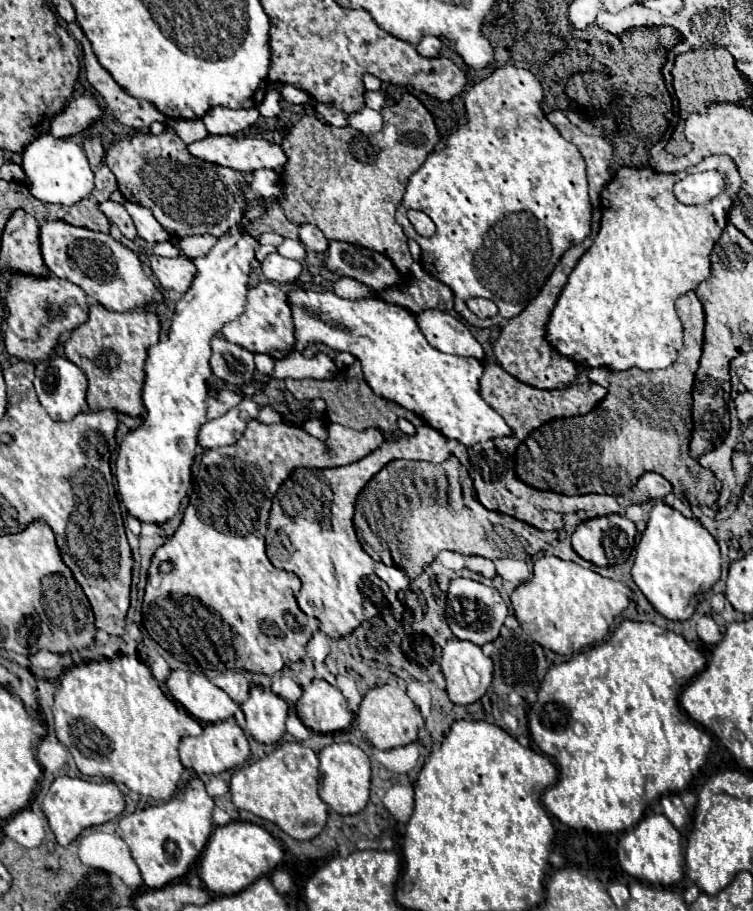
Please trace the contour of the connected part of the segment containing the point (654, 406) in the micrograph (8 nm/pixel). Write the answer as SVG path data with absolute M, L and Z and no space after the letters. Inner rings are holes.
M682 295L676 301L676 311L684 327L684 347L678 351L677 359L668 369L630 369L616 373L606 367L588 367L584 369L584 375L608 389L608 395L596 405L596 409L586 415L575 416L574 419L554 419L532 431L534 438L528 437L525 440L532 439L532 445L538 445L540 449L542 447L544 459L556 475L556 483L560 487L558 494L628 495L644 473L654 471L664 475L674 487L682 485L682 491L690 505L712 507L718 501L720 483L716 475L712 471L706 471L689 455L692 423L687 421L692 421L692 397L676 397L676 393L683 390L691 392L694 384L702 354L704 309L696 295ZM682 453L686 453L684 463Z

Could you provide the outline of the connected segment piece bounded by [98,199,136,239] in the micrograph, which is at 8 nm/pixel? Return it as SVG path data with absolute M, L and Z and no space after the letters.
M108 199L108 201L98 203L98 209L108 217L110 223L114 223L116 227L120 227L120 231L122 231L124 237L128 237L128 239L136 237L136 227L132 225L132 219L130 219L128 211L124 209L124 205Z

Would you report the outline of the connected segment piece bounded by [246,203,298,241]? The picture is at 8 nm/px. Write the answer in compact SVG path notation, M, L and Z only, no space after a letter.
M270 203L268 209L266 209L266 215L260 217L260 219L258 219L254 225L250 225L246 231L248 231L248 233L254 233L254 235L256 235L256 233L262 235L262 233L270 231L270 233L278 233L278 235L282 235L282 237L288 237L288 239L298 241L298 227L286 219L284 211L282 211L280 205L276 205L276 203Z

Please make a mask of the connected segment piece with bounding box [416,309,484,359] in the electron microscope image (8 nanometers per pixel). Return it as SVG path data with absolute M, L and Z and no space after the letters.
M428 309L422 313L416 313L416 323L426 341L450 355L464 355L464 357L476 357L484 359L484 351L480 343L472 337L468 327L454 315L438 309Z

